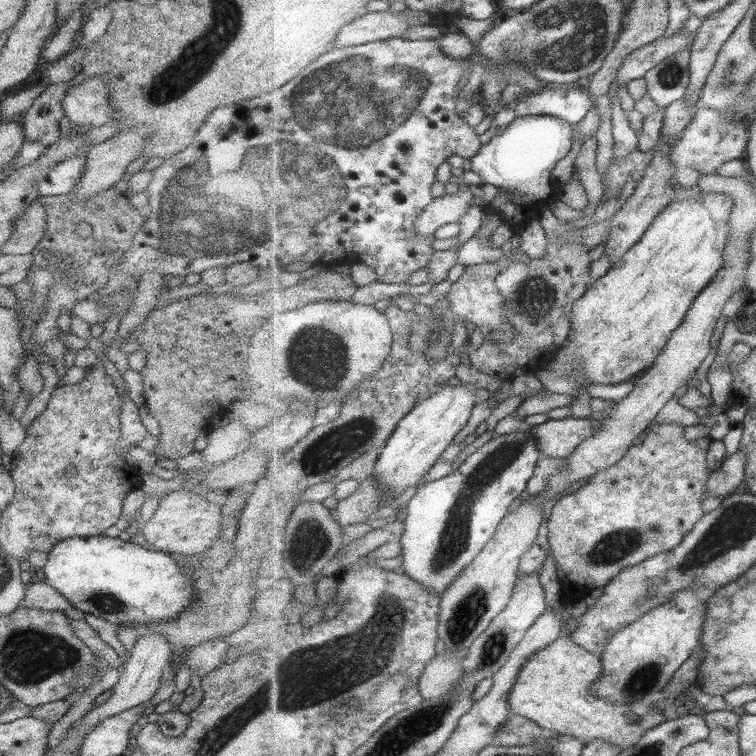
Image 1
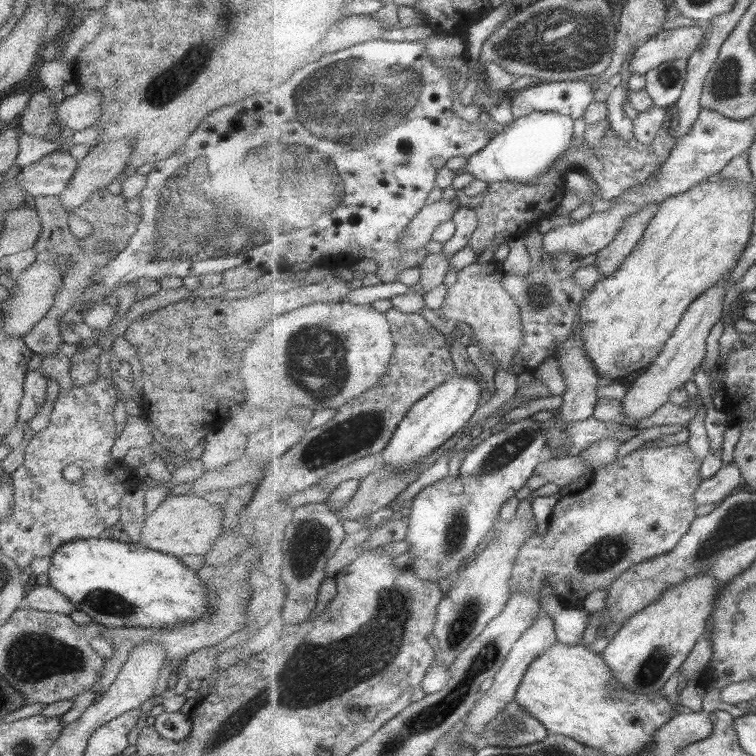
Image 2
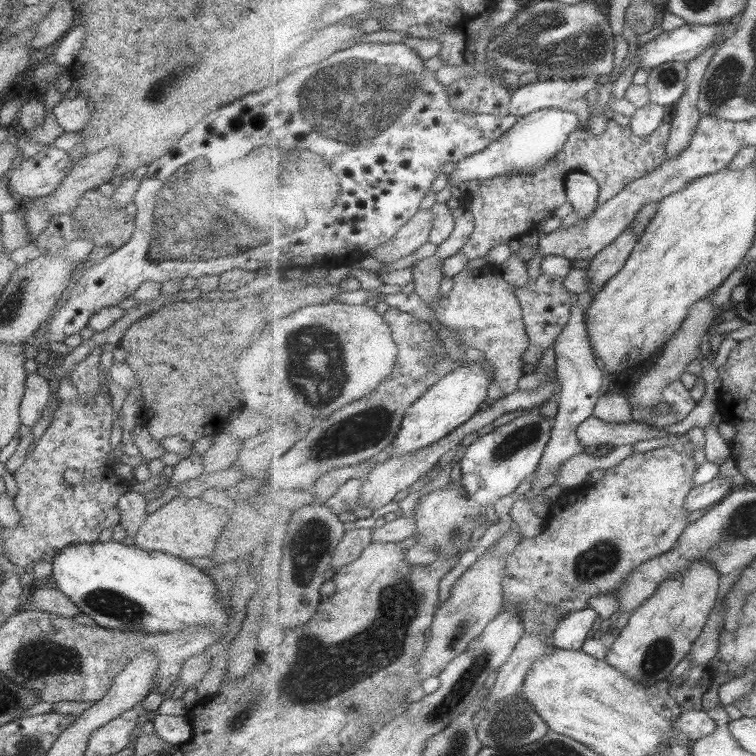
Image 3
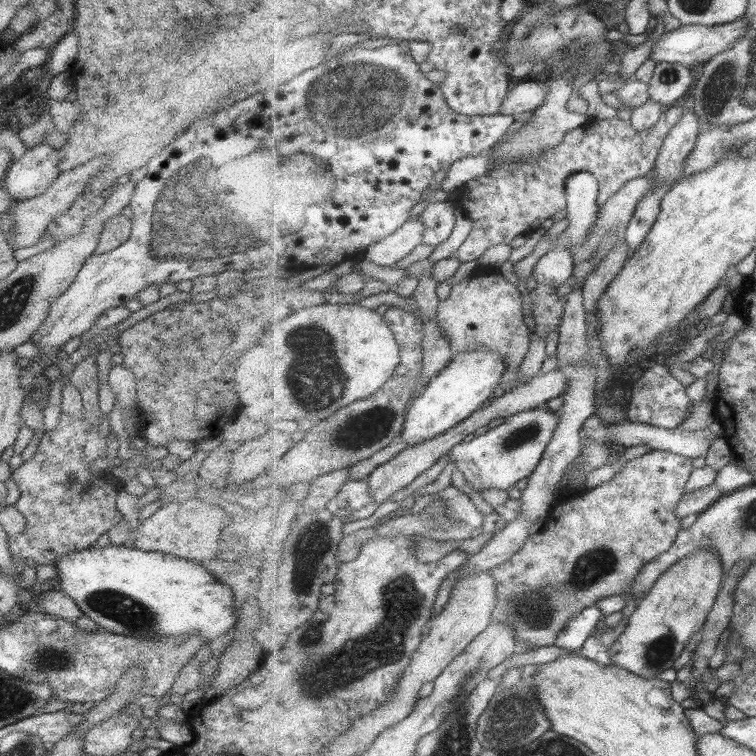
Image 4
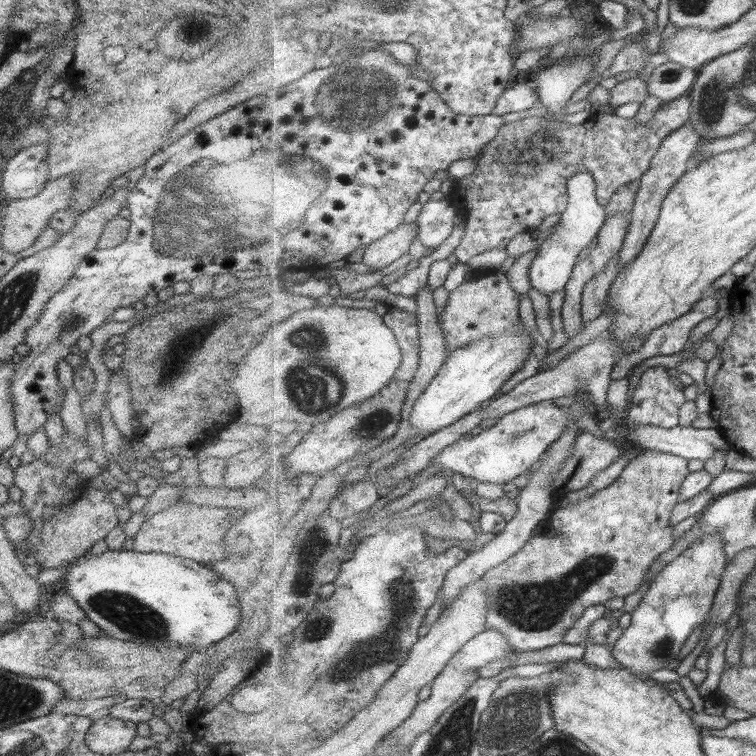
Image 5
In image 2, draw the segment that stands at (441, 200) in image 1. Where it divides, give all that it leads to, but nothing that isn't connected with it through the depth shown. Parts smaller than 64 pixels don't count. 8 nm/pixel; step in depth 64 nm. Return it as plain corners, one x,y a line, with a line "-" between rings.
446,199
425,205
402,234
403,250
419,250
419,247
427,246
431,240
434,240
436,228
439,228
443,222
453,219
459,209
459,203

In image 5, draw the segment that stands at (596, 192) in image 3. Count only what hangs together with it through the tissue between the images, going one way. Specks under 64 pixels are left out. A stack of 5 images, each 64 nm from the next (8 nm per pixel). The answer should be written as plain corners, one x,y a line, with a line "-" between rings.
588,173
570,178
567,209
561,215
555,232
549,235
537,249
537,258
533,261
529,276
531,276
531,286
546,297
554,292
565,291
573,276
579,256
583,254
587,246
595,245
601,227
608,218
606,207
597,201
596,186
593,176

